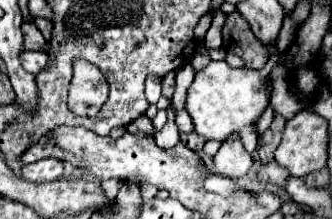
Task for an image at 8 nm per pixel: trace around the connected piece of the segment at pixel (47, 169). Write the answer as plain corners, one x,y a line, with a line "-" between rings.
46,158
34,164
26,164
22,168
22,176
32,182
50,182
50,180
60,180
64,170
64,162
56,158

